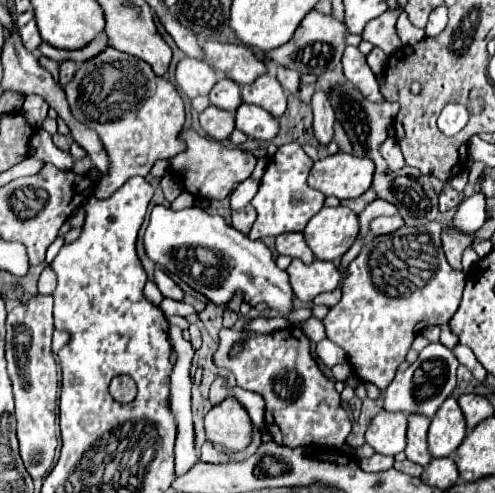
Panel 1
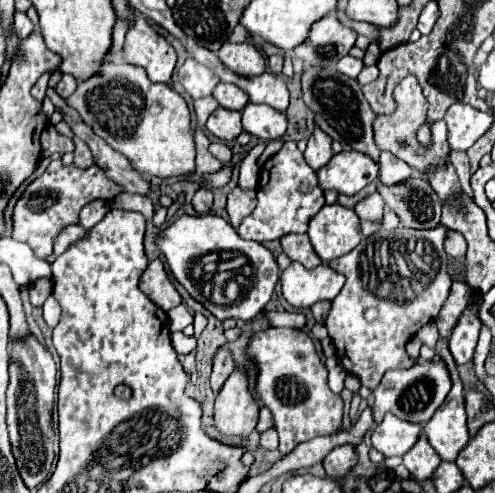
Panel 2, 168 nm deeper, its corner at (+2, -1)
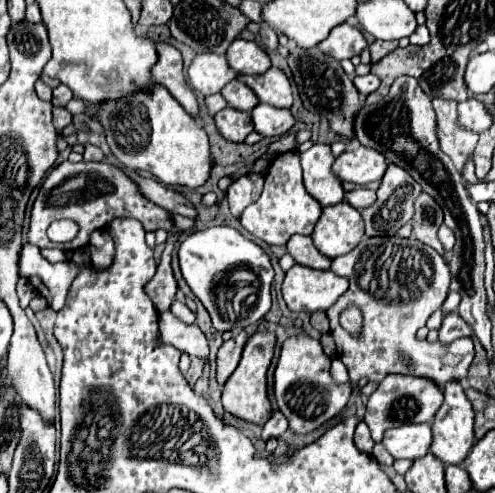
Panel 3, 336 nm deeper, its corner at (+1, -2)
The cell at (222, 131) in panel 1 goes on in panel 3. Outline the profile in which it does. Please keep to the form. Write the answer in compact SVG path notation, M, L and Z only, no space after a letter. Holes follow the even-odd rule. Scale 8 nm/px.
M223 108L221 112L215 114L215 124L223 138L231 142L243 142L247 134L253 132L253 122L251 122L251 112L241 112L235 108Z

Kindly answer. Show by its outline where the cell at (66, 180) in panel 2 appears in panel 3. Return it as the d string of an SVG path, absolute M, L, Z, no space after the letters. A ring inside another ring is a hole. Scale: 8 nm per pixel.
M63 162L47 174L47 178L43 182L43 188L39 190L39 196L37 196L37 200L33 204L33 210L31 210L29 242L39 246L39 248L59 248L59 250L65 250L65 252L75 252L79 248L89 246L91 232L103 230L115 218L135 218L143 224L145 232L149 232L149 230L155 232L159 228L169 232L161 264L157 266L157 274L145 286L145 292L153 300L155 308L159 312L169 310L169 306L175 298L175 292L177 292L177 282L175 282L175 276L173 276L173 270L171 270L171 252L173 252L175 242L179 238L175 232L179 232L179 230L173 226L173 214L159 208L155 202L147 200L139 192L139 186L123 170L119 170L119 168L115 168L107 162L77 162L77 164ZM61 218L69 218L69 220L79 224L77 238L67 242L67 244L55 244L47 238L49 224L55 222L55 220L61 220Z

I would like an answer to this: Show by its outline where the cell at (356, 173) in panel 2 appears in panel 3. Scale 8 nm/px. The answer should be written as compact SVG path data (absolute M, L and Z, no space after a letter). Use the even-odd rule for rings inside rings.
M359 146L343 152L335 160L333 170L341 180L355 182L355 184L369 184L373 180L381 180L387 166L389 162L385 160L385 156L381 156L381 152Z

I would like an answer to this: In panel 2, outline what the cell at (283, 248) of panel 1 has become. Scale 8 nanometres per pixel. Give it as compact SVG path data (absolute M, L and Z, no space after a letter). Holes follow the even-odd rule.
M284 235L280 243L282 243L282 251L292 261L302 263L306 269L312 269L320 263L320 257L314 253L314 247L310 245L308 235Z

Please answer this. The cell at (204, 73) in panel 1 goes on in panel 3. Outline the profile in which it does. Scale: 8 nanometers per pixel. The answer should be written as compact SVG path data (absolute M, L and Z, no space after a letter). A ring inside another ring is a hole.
M205 52L199 54L189 66L189 84L193 90L209 96L221 92L225 84L229 84L237 72L227 64L225 55Z

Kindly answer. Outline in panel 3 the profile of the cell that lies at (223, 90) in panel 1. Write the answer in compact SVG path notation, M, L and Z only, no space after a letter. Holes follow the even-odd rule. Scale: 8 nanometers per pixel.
M237 78L231 80L221 90L221 94L225 96L227 104L233 106L233 108L237 108L237 110L253 110L259 104L259 98L255 96L255 92L247 84L243 84L241 80L237 80Z

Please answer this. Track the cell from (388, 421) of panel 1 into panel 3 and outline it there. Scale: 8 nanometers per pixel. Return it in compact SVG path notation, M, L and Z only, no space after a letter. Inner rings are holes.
M403 424L401 428L391 428L385 432L383 446L393 458L417 460L425 456L431 448L433 434L431 424Z

